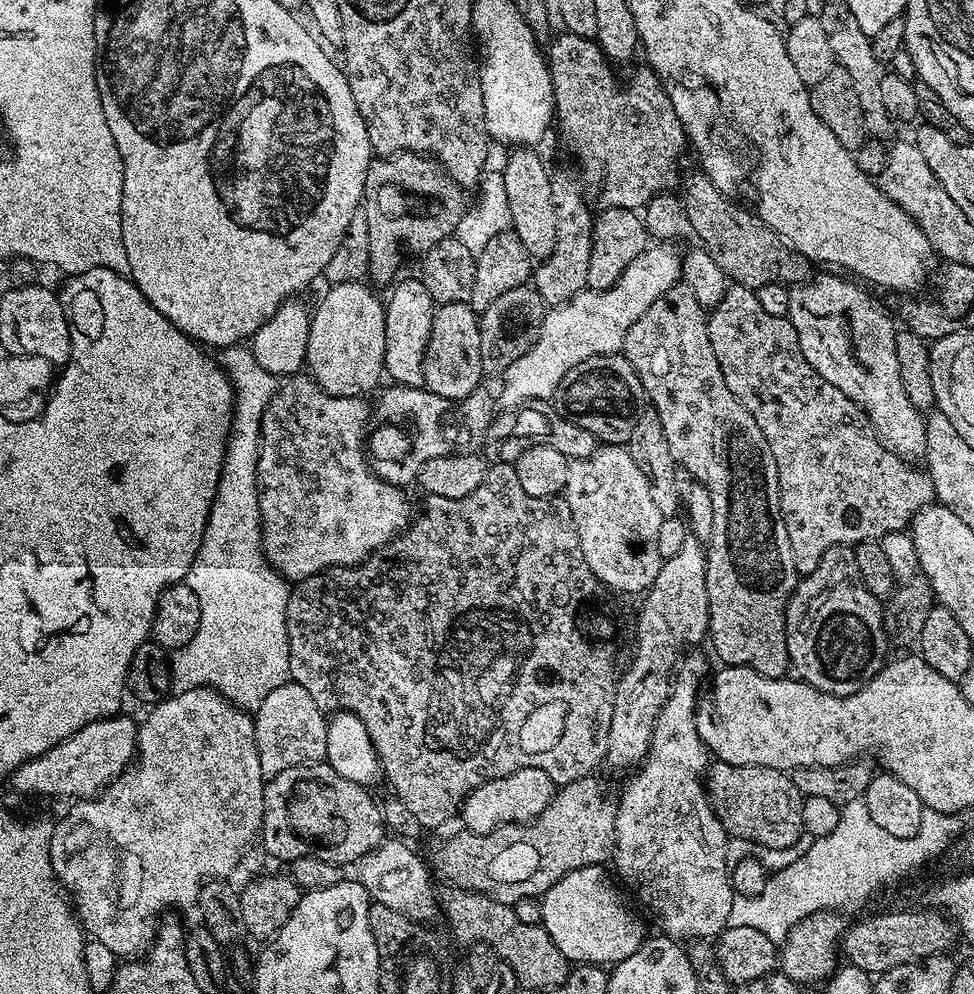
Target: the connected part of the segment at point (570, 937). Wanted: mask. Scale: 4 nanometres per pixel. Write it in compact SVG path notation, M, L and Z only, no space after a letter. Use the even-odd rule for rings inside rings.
M599 864L574 870L554 882L539 901L540 924L565 958L577 965L615 966L619 960L630 958L646 939L643 922L620 897L621 889L612 885L613 877L610 872L608 877L607 871Z

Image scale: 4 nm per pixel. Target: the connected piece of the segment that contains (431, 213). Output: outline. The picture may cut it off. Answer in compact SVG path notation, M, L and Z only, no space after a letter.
M398 152L395 156L373 159L366 174L362 201L370 236L367 275L372 278L376 276L380 284L389 283L388 285L391 285L393 283L392 275L400 268L400 251L403 248L409 248L410 251L418 252L418 254L425 254L435 243L453 235L458 222L462 222L466 211L464 191L465 189L457 184L454 178L450 178L450 174L440 165L440 161L432 159L427 154Z

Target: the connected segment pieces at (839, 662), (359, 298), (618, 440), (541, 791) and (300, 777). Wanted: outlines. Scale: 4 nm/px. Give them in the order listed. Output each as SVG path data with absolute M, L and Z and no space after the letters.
M846 544L826 550L814 571L797 583L788 600L786 626L788 659L800 671L799 679L835 696L849 696L866 686L890 656L881 601L861 582L855 551Z
M348 281L345 284L333 284L328 293L320 300L320 305L311 313L309 322L309 345L306 346L306 368L316 385L326 394L342 398L369 395L368 391L381 379L385 379L384 355L386 354L386 322L384 304L370 289L367 283Z
M622 354L596 356L574 366L562 378L559 391L558 401L568 411L567 419L579 431L595 436L604 444L621 446L629 443L646 400L640 375Z
M523 768L509 776L494 778L478 786L464 798L462 805L463 827L476 836L484 836L503 824L526 824L533 820L551 802L554 795L553 777L541 768Z
M326 762L282 770L264 786L260 842L272 857L286 862L309 856L326 863L355 865L386 839L384 816L367 792L365 785L342 778Z

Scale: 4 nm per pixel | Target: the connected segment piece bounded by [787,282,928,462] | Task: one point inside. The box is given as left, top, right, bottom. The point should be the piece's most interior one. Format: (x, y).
(869, 377)

